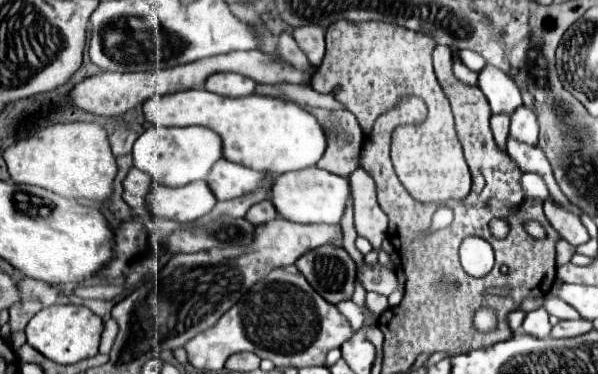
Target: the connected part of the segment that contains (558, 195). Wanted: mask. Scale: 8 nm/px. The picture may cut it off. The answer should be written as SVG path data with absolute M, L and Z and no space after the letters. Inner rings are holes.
M508 136L508 140L506 140L506 152L508 152L508 156L512 156L516 160L516 164L522 168L522 172L538 172L544 178L544 182L546 182L552 198L556 198L556 202L568 206L574 214L580 216L580 210L576 206L572 206L566 200L566 196L562 194L562 190L558 188L558 184L556 184L556 180L552 176L552 168L548 164L544 152L538 146L528 146L528 144L516 142L514 138Z

